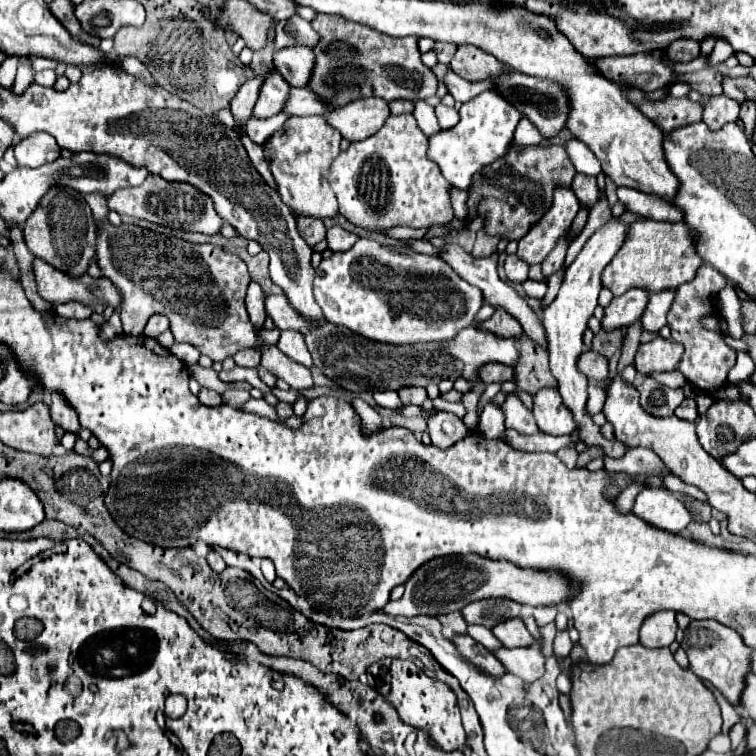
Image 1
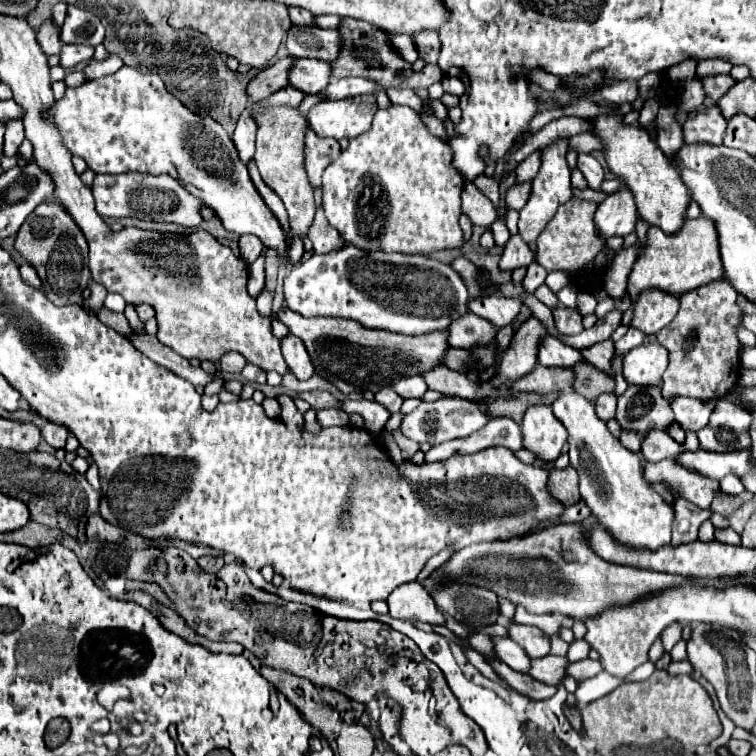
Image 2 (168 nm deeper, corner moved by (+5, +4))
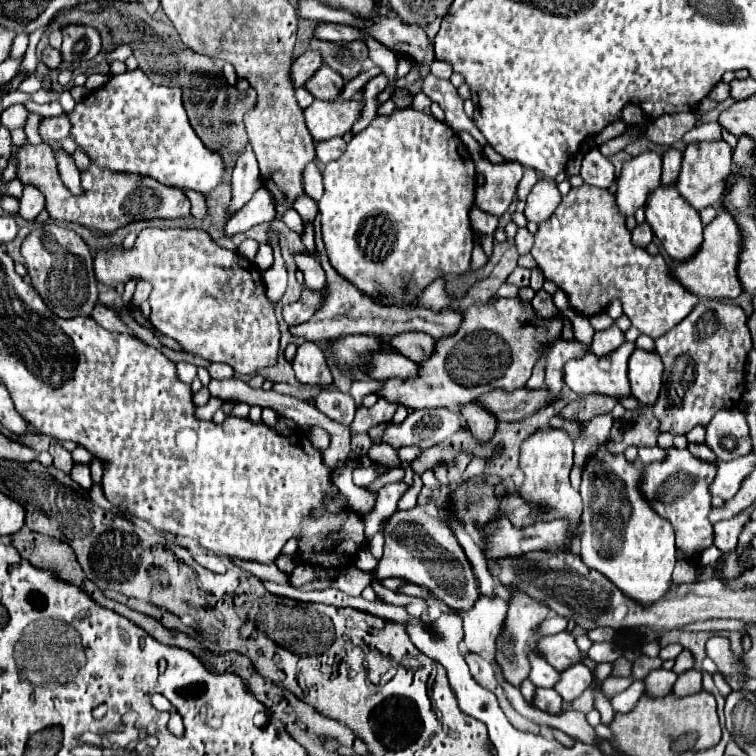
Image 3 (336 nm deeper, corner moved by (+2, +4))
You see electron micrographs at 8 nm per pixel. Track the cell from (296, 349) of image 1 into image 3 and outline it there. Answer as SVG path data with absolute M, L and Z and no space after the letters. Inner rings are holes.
M304 342L302 346L298 346L292 366L300 384L308 384L308 386L332 384L332 372L326 364L324 352L314 342Z

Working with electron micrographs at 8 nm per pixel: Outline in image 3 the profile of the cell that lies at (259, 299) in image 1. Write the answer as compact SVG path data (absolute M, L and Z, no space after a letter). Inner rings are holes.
M260 244L260 246L258 246L258 254L256 254L256 258L254 258L256 266L264 272L264 270L270 268L272 260L274 260L274 258L272 258L272 248L270 248L268 244Z

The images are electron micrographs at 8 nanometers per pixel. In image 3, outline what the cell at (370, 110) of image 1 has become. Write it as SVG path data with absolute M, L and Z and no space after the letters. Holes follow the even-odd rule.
M314 100L306 110L306 126L314 138L314 142L330 140L334 136L344 136L350 132L352 124L358 120L362 102L354 100L338 100L338 102L324 102Z

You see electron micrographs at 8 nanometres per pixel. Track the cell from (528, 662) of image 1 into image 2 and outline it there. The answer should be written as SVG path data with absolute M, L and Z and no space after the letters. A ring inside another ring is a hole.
M547 654L541 658L531 658L529 674L539 682L557 686L557 682L561 682L567 676L567 666L569 666L567 658Z

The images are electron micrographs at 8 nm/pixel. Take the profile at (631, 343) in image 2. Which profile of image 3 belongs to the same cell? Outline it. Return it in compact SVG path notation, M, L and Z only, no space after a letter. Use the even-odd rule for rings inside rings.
M624 342L612 356L584 356L584 360L570 360L564 366L564 380L576 394L602 394L616 400L630 396L630 384L626 378L628 358L636 346Z

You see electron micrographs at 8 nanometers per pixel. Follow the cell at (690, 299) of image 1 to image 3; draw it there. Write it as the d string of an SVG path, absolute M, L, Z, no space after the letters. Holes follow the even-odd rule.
M706 300L698 304L678 326L674 326L668 334L656 338L656 354L664 362L662 374L662 390L654 404L654 418L660 422L658 432L688 434L694 426L708 426L712 416L722 408L734 408L742 400L746 390L744 380L744 364L746 356L752 350L752 338L748 332L748 318L740 306L724 304L718 300Z

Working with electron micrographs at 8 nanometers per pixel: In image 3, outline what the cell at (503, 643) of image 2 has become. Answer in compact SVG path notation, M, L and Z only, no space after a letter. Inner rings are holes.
M532 656L530 680L532 680L538 688L554 688L556 682L560 680L560 672L558 672L556 668L552 668L544 658Z

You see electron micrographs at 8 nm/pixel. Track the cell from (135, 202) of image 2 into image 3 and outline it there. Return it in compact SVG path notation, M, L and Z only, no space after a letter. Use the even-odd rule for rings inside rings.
M28 140L16 150L16 178L22 186L38 188L46 198L46 210L52 220L74 222L86 226L90 230L100 230L104 234L112 234L118 228L136 222L136 220L152 220L152 218L182 218L190 212L190 200L178 188L168 188L150 176L136 176L124 172L112 172L110 168L102 168L94 162L86 170L80 172L80 182L84 192L80 196L70 194L70 190L60 180L56 148L48 142L30 144Z

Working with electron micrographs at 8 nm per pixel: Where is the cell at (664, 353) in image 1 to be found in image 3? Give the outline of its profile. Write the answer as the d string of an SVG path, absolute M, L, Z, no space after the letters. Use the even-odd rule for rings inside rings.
M636 348L628 362L628 380L632 388L632 396L642 404L654 404L660 392L664 366L654 352L644 352Z

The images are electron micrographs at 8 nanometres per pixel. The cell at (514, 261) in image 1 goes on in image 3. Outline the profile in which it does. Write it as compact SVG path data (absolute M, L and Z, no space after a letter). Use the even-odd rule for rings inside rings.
M520 228L518 234L516 234L516 248L518 248L518 254L528 254L530 248L532 248L532 234L528 232L528 228Z

